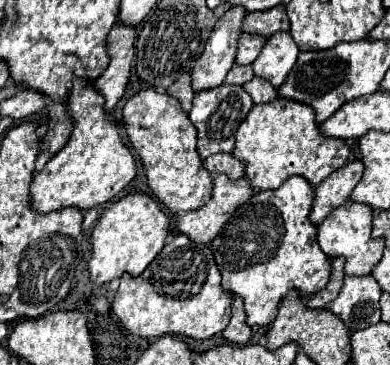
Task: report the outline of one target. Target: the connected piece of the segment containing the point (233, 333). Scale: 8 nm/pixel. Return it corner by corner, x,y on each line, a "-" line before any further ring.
235,297
233,299
233,315
231,315
231,321
227,325
227,329
223,331
223,337
227,341
233,341
233,343
247,343
253,335
253,329
247,325
245,321
245,307
243,307
243,301
241,297

